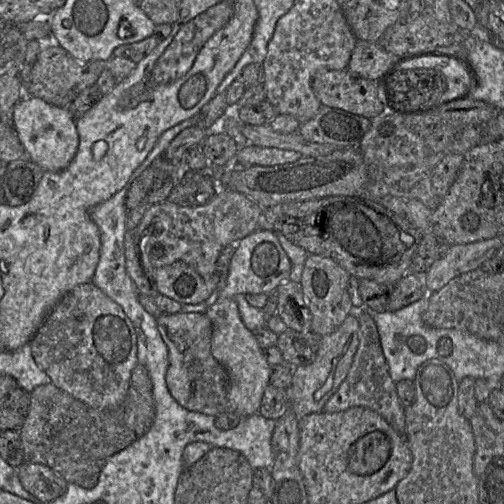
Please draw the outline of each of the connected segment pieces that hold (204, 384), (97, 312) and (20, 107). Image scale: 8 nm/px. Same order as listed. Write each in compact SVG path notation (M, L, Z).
M205 313L162 314L157 318L158 331L168 349L169 366L165 381L172 397L185 409L217 416L228 412L228 373L211 354L212 323Z
M88 282L76 286L61 298L29 341L29 344L36 364L49 376L51 383L37 386L30 393L29 410L22 427L18 430L22 442L24 463L48 466L67 483L76 484L86 489L93 489L98 484L101 469L104 467L107 459L144 436L154 422L155 401L153 386L147 369L143 365L138 364L136 330L122 308L92 282Z
M23 96L15 105L13 128L27 150L30 160L44 171L58 172L68 167L79 146L76 120L68 107L58 107L35 96Z

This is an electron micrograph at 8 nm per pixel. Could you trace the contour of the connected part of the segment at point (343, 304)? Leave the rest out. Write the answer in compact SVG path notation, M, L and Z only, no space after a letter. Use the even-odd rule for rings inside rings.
M309 254L299 275L299 282L311 318L311 331L319 337L334 332L350 314L353 304L348 292L351 275L334 260Z

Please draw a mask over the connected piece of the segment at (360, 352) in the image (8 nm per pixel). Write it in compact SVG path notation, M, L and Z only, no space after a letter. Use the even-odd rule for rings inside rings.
M368 310L361 311L359 315L359 345L349 372L338 390L326 402L322 411L336 413L357 406L377 412L398 433L406 435L405 408L397 395L396 383L389 374L389 366L383 354L372 312Z

